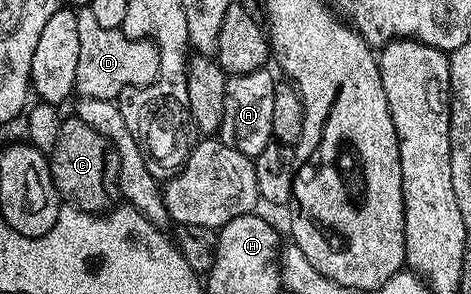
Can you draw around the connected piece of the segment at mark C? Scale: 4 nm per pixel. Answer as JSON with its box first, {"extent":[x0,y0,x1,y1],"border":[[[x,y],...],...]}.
{"extent":[47,115,119,213],"border":[[[74,115],[66,116],[62,120],[55,147],[47,157],[58,194],[70,206],[84,209],[86,213],[108,210],[111,205],[109,197],[118,196],[119,185],[111,172],[111,165],[109,169],[109,159],[111,163],[109,142]]]}

